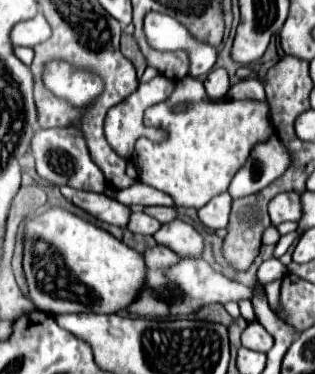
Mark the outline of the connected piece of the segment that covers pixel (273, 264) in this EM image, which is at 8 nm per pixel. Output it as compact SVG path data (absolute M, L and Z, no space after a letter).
M268 259L268 261L264 261L262 265L260 265L260 269L258 269L258 279L260 279L260 283L268 283L268 281L272 281L272 279L282 279L284 275L286 275L286 267L280 263L280 259Z

